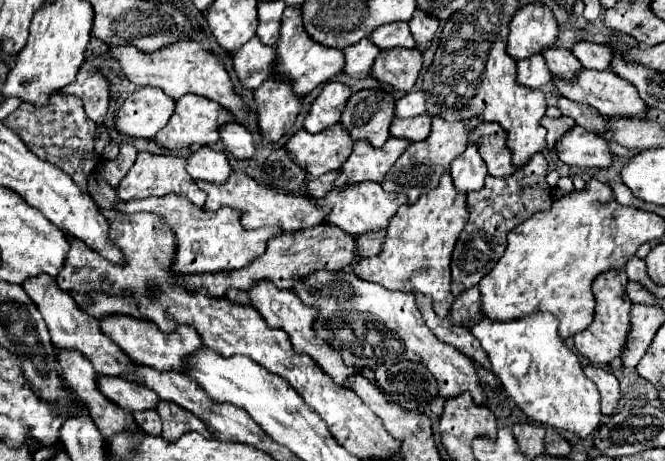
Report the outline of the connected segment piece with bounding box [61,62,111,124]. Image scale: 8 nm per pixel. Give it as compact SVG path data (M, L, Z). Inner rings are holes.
M83 62L79 68L79 74L73 84L65 86L61 94L73 94L85 102L85 112L89 118L93 118L97 124L105 122L107 110L109 110L109 80L103 72L99 72L91 62Z

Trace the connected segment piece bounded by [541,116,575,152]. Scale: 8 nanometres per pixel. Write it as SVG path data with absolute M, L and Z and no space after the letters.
M545 116L541 124L547 128L547 150L549 152L553 152L553 144L557 144L557 140L561 140L561 136L565 136L565 132L569 132L575 126L575 122L567 116L561 116L555 120Z

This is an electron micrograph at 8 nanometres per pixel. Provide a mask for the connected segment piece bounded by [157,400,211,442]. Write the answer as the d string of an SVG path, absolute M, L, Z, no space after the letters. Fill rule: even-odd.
M161 400L161 404L157 404L157 412L159 412L161 420L163 420L163 434L161 436L165 440L173 442L185 432L199 432L199 434L203 434L207 438L211 436L207 432L205 424L197 416L193 416L189 410L181 408L177 404L169 404L169 402Z

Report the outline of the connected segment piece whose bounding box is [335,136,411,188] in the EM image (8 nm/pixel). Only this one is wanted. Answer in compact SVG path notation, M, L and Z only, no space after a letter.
M391 136L381 148L373 148L371 144L365 144L365 140L357 140L351 156L341 166L341 174L335 180L335 188L351 186L365 180L381 182L407 146L411 146L411 140L401 140L395 136Z

